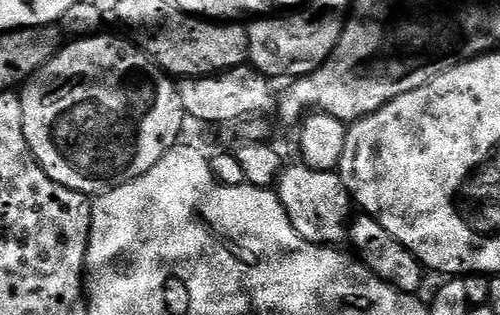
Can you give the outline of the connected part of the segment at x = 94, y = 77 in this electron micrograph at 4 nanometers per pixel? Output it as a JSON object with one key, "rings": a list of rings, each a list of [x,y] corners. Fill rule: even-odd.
{"rings":[[[98,33],[88,37],[81,37],[76,41],[70,42],[73,43],[70,47],[69,44],[62,46],[57,56],[51,61],[47,61],[40,72],[32,76],[19,91],[21,108],[23,109],[23,133],[25,134],[25,140],[35,157],[35,161],[43,169],[43,173],[47,173],[47,177],[51,177],[51,181],[55,181],[72,191],[77,191],[80,195],[88,195],[90,197],[104,195],[106,191],[111,191],[114,187],[122,187],[139,177],[143,177],[143,173],[147,173],[147,169],[155,169],[155,165],[159,165],[159,161],[163,156],[173,147],[178,146],[180,139],[177,138],[180,137],[185,123],[187,124],[183,101],[179,101],[177,83],[166,72],[162,71],[141,50],[140,46],[134,45],[128,38],[125,38],[126,40],[116,39],[113,35],[105,34]]]}

